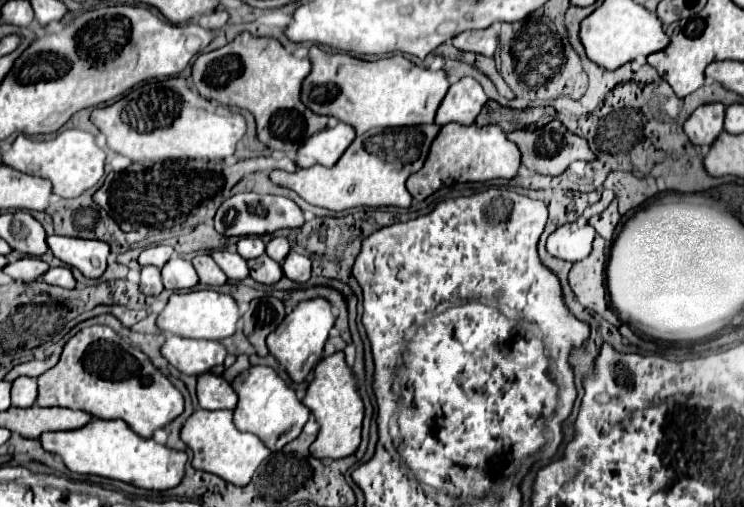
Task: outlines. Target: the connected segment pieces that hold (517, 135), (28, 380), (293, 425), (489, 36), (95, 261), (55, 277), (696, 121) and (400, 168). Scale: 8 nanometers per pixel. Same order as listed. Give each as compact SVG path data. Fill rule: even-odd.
M557 119L547 123L545 127L541 127L537 131L513 131L507 137L513 143L517 143L517 147L521 151L521 163L539 175L561 175L569 167L569 163L573 163L577 159L581 159L581 161L595 159L587 141L583 137L569 135L569 131Z
M19 377L11 383L11 405L31 407L37 397L37 381L33 377Z
M249 367L231 381L231 387L239 397L237 409L233 409L233 421L237 429L257 435L273 453L293 441L309 419L309 409L297 399L295 391L271 367Z
M489 27L485 31L465 31L465 33L459 33L457 37L453 37L453 45L459 51L473 51L473 53L481 53L485 57L493 57L495 49L497 49L497 35L495 35L493 27Z
M47 237L47 245L65 265L79 269L89 279L99 279L105 273L109 245L103 241L85 241L75 237Z
M57 267L57 269L49 269L43 279L49 283L49 285L59 285L63 289L73 289L75 287L75 279L73 279L73 273L69 267Z
M709 103L697 107L683 123L683 131L693 145L711 145L715 137L723 131L725 119L725 105Z
M415 125L397 129L369 129L347 147L335 167L315 165L309 169L299 169L295 173L271 171L269 179L275 185L293 189L301 199L311 205L325 207L331 211L345 211L353 207L409 207L411 195L405 189L409 175L421 169L429 145L439 133L439 125Z

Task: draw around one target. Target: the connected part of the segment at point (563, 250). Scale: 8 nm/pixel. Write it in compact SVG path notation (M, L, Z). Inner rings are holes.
M567 223L553 231L547 239L547 251L557 259L579 261L591 253L595 229L589 223Z

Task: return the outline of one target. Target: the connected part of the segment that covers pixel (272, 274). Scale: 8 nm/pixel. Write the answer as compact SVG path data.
M261 255L257 259L251 259L247 261L249 265L249 275L257 281L257 283L263 283L263 285L273 285L277 283L281 277L283 277L283 269L277 261L273 261L271 257L267 255Z

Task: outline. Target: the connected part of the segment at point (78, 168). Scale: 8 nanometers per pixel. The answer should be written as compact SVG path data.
M67 129L49 141L33 141L25 135L19 135L11 149L3 153L7 167L13 167L27 175L37 175L53 183L53 193L65 199L77 197L89 187L93 187L103 177L105 151L95 145L95 137L81 129Z

